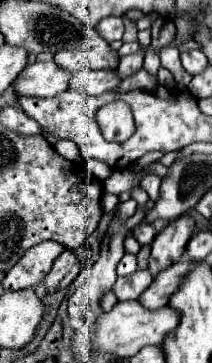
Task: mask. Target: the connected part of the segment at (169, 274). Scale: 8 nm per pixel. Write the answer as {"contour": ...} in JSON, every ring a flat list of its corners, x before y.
{"contour":[[184,259,184,261,178,261,176,265,170,265,168,269,160,271,154,277,154,281,150,283,150,287,142,293,142,297,138,297,140,305,144,305,148,309,160,309,160,307,168,305,172,293,178,289,180,277,184,277,190,269,192,269,192,265]]}

